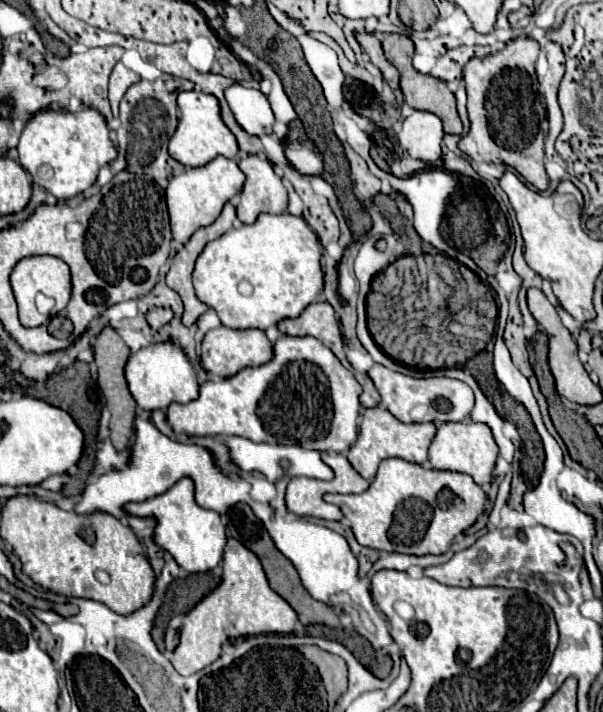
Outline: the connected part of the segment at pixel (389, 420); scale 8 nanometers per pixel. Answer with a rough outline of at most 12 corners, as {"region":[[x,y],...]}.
{"region":[[366,409],[350,465],[368,481],[386,457],[426,465],[434,423]]}

